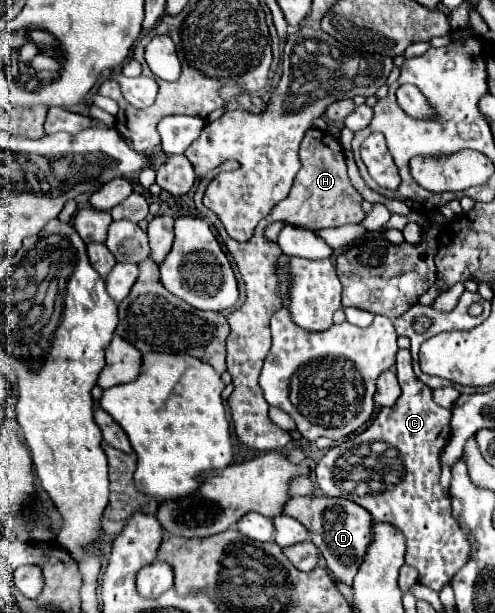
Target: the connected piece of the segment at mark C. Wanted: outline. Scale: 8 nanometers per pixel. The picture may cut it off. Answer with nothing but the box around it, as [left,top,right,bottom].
[315,349,471,593]

